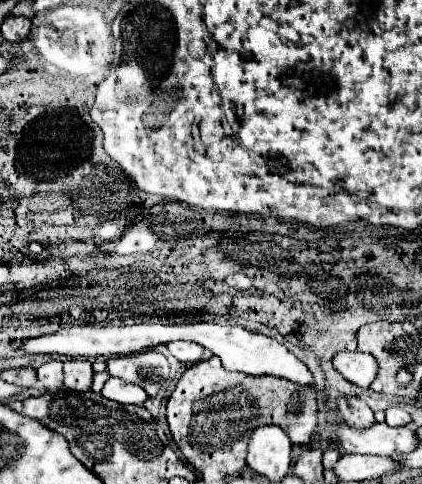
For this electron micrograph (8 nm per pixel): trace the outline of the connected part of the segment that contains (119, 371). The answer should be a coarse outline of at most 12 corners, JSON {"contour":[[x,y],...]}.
{"contour":[[156,351],[110,357],[106,369],[148,397],[170,373]]}

